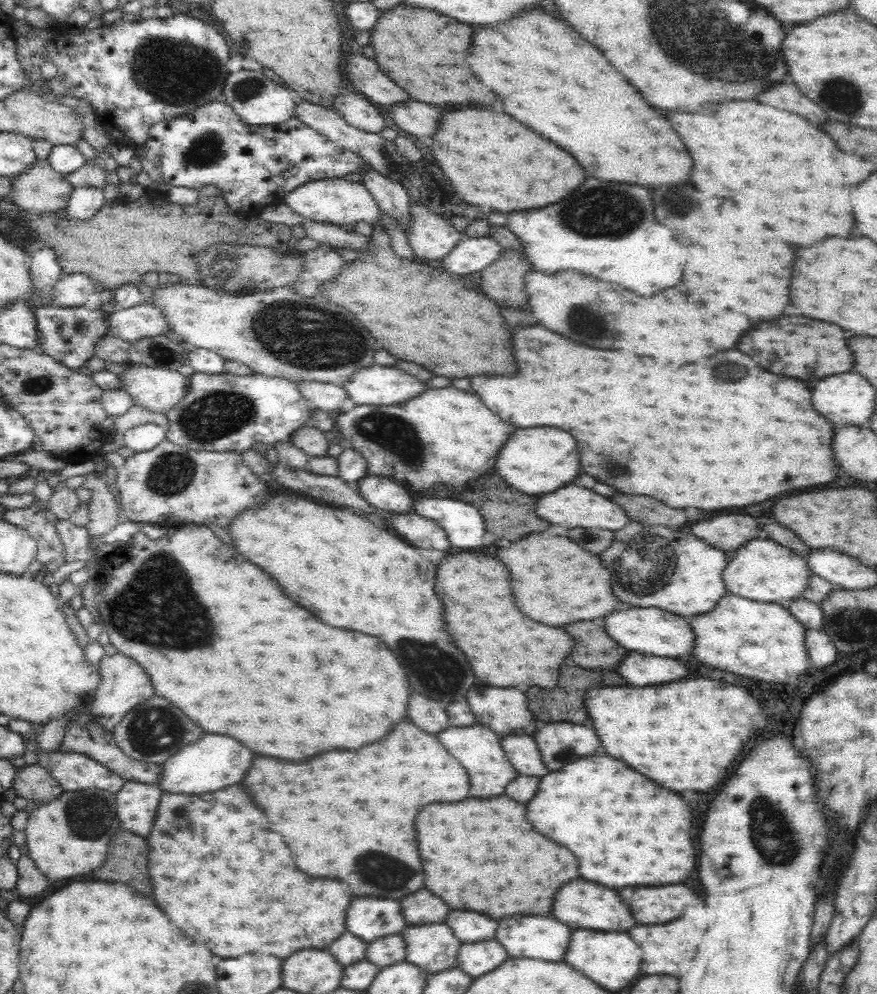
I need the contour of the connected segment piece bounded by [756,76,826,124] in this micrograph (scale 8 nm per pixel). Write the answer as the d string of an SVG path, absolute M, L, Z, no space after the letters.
M786 76L780 82L766 86L764 94L760 94L760 98L756 98L756 100L760 100L762 104L768 104L772 108L796 112L802 118L806 118L810 124L816 124L816 122L820 124L826 120L826 112L820 106L808 102Z

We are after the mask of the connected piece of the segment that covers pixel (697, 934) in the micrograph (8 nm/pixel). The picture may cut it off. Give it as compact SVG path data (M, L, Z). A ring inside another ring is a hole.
M694 893L694 898L688 906L684 906L682 916L668 924L660 926L634 926L628 930L632 940L640 946L642 958L640 962L646 966L640 966L640 974L670 974L670 976L680 976L684 974L682 968L686 968L688 960L692 958L690 954L696 950L700 944L702 936L706 934L706 924L708 924L708 910L702 895Z

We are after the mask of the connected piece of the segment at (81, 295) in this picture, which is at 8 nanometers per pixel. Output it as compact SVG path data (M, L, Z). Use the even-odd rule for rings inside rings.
M66 273L55 284L53 298L58 307L80 308L93 293L93 281L85 273Z

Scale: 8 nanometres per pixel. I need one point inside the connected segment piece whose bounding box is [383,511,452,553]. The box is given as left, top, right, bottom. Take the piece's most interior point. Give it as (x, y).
(419, 532)

